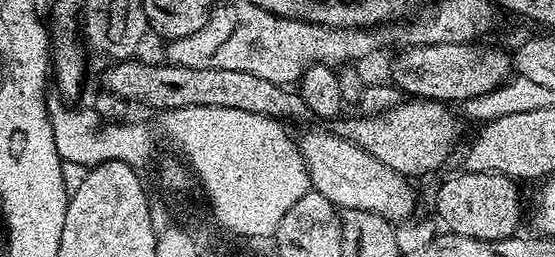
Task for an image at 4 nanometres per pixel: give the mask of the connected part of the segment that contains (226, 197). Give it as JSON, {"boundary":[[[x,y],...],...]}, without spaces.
{"boundary":[[[203,107],[200,111],[182,110],[179,114],[172,114],[170,123],[190,167],[200,170],[200,175],[207,181],[208,192],[214,196],[219,213],[218,219],[224,220],[224,225],[228,227],[235,225],[237,229],[254,232],[271,223],[280,223],[290,205],[294,205],[294,201],[310,189],[308,167],[297,140],[284,132],[283,122],[240,109]]]}

